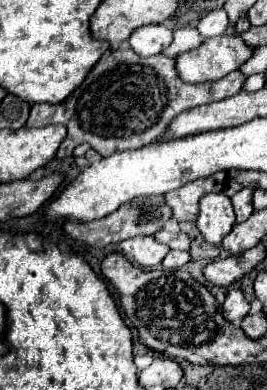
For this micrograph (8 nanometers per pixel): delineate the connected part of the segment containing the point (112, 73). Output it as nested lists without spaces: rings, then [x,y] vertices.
[[[116,49],[104,53],[104,57],[90,69],[88,77],[78,89],[70,93],[62,103],[38,103],[32,107],[26,127],[46,127],[46,125],[64,125],[68,129],[66,139],[56,151],[56,159],[62,161],[72,155],[74,147],[88,143],[102,157],[108,157],[116,151],[140,149],[162,135],[168,123],[182,111],[206,105],[212,101],[222,101],[238,91],[242,91],[246,77],[240,71],[232,71],[218,81],[190,85],[184,83],[176,69],[174,59],[164,55],[140,57],[132,49]]]

